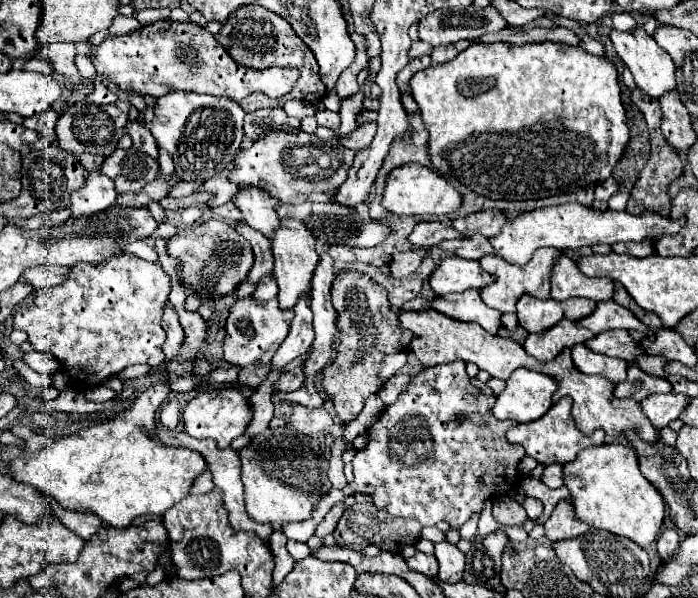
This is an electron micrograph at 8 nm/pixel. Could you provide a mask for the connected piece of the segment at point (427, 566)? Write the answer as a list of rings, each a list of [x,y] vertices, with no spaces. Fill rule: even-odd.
[[[416,553],[414,557],[410,557],[408,561],[408,567],[412,571],[418,571],[422,575],[428,575],[428,577],[436,577],[438,575],[438,561],[434,559],[434,555],[424,555],[424,553]]]

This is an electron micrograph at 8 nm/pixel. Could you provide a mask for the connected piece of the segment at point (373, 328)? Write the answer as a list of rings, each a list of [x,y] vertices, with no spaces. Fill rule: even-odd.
[[[348,269],[336,275],[332,283],[332,305],[338,313],[338,329],[340,329],[340,343],[336,347],[336,355],[332,357],[330,365],[320,371],[318,385],[334,403],[338,417],[344,423],[356,419],[362,411],[366,399],[382,389],[380,381],[380,363],[386,355],[408,351],[412,335],[410,331],[398,327],[398,317],[390,309],[386,289],[378,285],[370,275],[360,271]]]

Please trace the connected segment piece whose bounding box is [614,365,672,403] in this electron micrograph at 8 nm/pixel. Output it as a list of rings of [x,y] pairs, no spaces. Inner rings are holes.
[[[630,365],[628,367],[628,379],[616,385],[614,395],[618,399],[634,399],[634,401],[640,403],[648,395],[670,393],[670,391],[672,391],[672,387],[670,387],[670,383],[666,379],[652,377],[652,375],[644,373],[638,365]]]

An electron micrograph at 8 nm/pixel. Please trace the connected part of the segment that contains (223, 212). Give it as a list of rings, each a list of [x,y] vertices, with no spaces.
[[[227,202],[224,205],[211,209],[214,216],[226,220],[241,220],[242,214],[239,209],[232,203]]]

